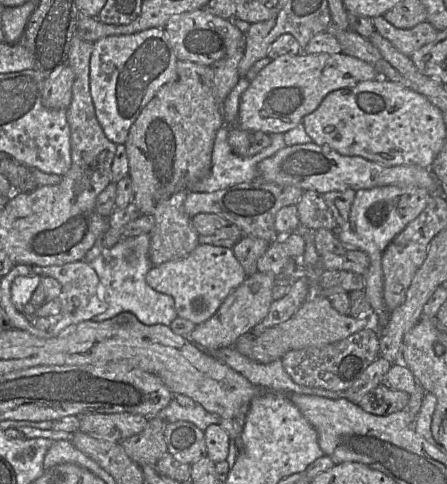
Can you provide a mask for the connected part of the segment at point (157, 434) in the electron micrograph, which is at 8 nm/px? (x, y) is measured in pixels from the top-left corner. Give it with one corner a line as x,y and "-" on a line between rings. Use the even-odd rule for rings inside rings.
158,417
149,418
145,429
136,435
120,442
126,454
140,467
156,465
158,460
167,452
164,438
166,422

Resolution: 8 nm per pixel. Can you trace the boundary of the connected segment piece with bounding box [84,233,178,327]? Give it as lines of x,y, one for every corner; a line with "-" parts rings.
145,233
137,237
122,238
110,249
102,246
101,239
88,251
84,260
97,273
101,291
100,313
93,316
91,320
101,322
113,318
121,312
131,312
145,325
163,324
170,327
171,322
178,317
173,297
154,290
146,283
146,274
154,266
149,258
149,248
150,234

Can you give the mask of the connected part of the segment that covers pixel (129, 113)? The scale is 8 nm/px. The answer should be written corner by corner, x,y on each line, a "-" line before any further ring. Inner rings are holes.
162,28
134,34
113,35
93,43
90,58
90,92
106,137
116,145
124,144
132,124
157,91
177,78
176,54

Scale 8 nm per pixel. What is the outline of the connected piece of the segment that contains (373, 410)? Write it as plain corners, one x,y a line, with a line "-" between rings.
382,383
367,393
357,404
364,411
378,416
387,416
406,409
410,395
387,388

